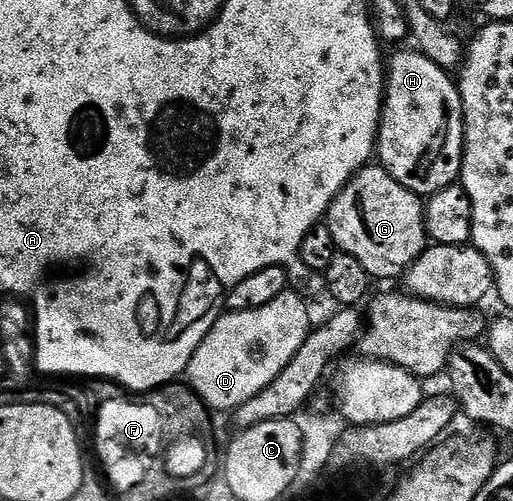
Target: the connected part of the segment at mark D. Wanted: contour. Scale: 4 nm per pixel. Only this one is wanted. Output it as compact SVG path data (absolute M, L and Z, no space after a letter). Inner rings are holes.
M288 290L273 298L273 302L268 302L266 306L257 306L257 310L224 311L187 363L186 383L214 411L231 412L241 406L241 402L249 402L249 398L258 394L266 384L271 384L273 378L277 378L277 374L289 366L293 354L297 354L297 350L301 350L306 342L313 327L307 304L308 301L298 292Z

